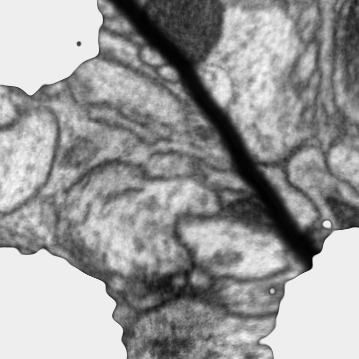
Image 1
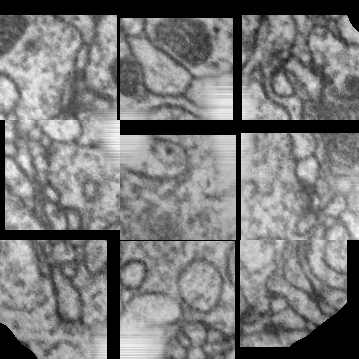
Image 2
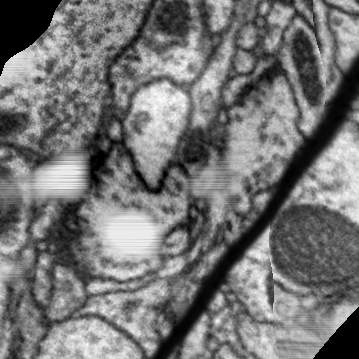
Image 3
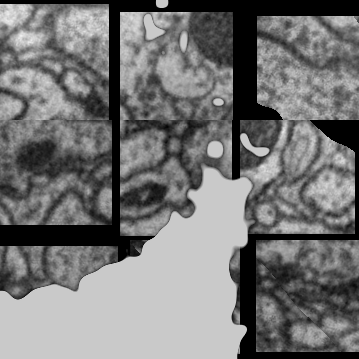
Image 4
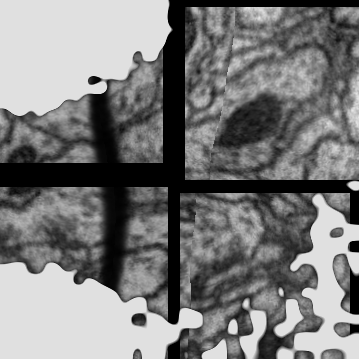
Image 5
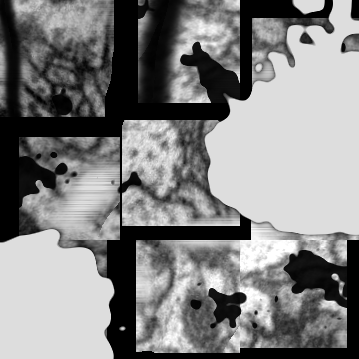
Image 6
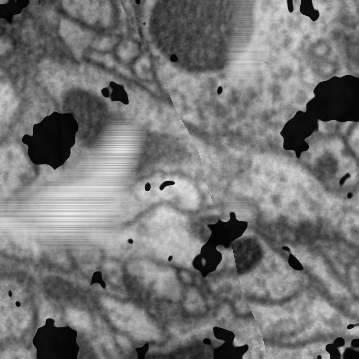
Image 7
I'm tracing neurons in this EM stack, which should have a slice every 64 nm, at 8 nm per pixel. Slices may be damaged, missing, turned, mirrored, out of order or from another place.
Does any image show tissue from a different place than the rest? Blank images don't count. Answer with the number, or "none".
2

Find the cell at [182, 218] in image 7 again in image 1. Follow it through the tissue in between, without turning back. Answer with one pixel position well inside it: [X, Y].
[253, 254]

